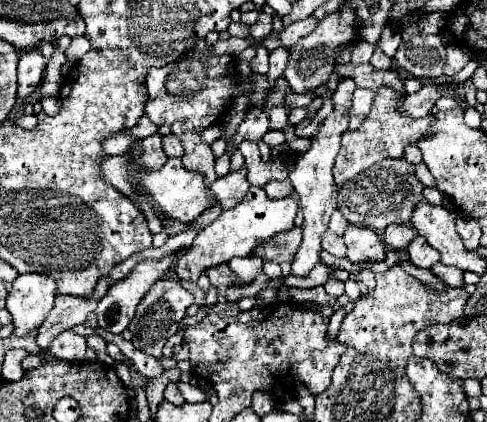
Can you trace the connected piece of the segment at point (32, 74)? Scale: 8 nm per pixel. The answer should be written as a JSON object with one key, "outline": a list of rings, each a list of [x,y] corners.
{"outline":[[[27,52],[19,58],[17,100],[25,100],[35,92],[35,88],[43,78],[43,70],[45,70],[45,58],[41,52]]]}

